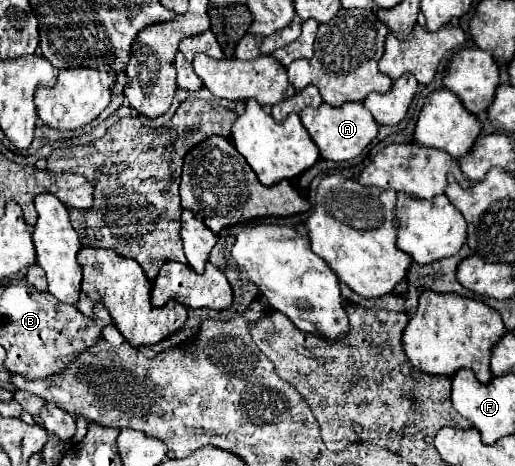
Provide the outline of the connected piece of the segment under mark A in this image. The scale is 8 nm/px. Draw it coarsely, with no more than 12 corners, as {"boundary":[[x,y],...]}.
{"boundary":[[362,102],[300,110],[320,156],[356,158],[378,134]]}

